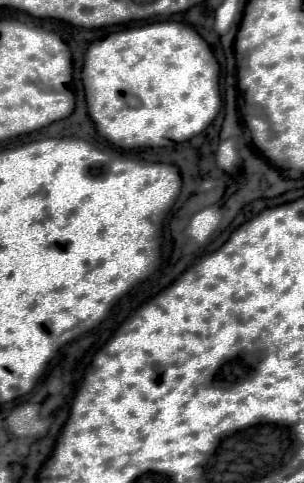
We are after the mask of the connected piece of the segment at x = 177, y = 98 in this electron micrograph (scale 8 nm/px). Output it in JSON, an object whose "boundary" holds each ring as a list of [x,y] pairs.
{"boundary":[[[161,21],[145,27],[115,31],[99,41],[93,41],[85,53],[81,81],[85,87],[87,113],[95,123],[97,133],[119,149],[170,147],[189,141],[205,131],[221,109],[219,65],[209,45],[193,27],[185,23]]]}

